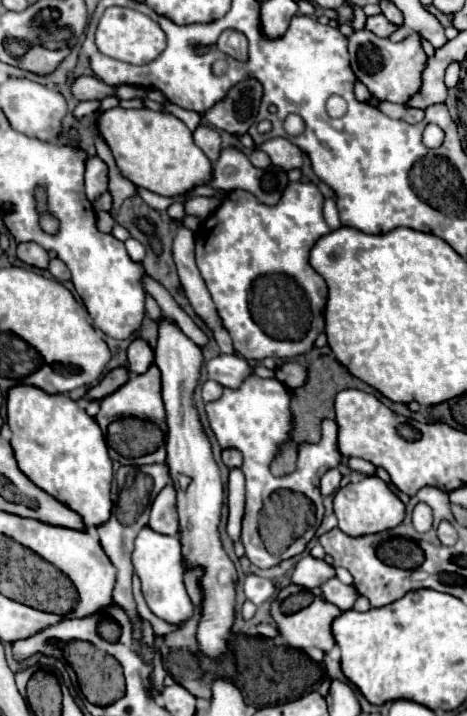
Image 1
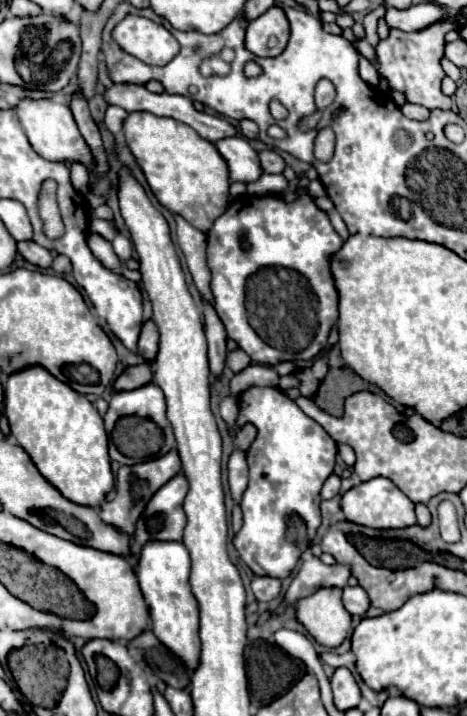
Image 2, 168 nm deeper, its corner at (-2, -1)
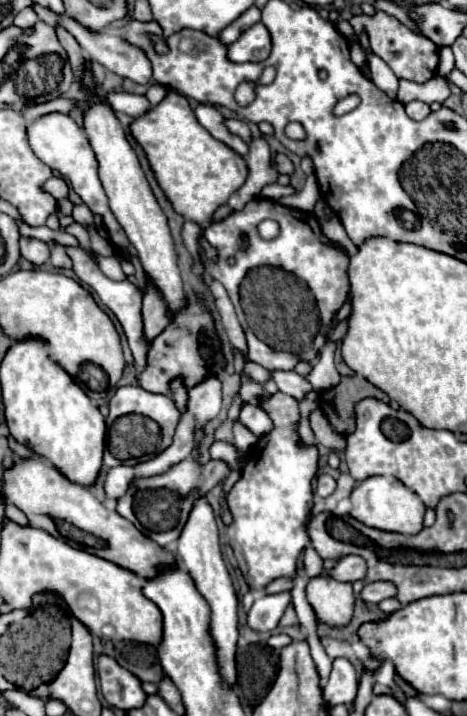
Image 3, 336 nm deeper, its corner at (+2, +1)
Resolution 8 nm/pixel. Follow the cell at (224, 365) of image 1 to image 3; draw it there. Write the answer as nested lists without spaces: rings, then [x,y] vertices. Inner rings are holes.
[[[276,370],[276,372],[272,372],[272,380],[276,382],[276,386],[278,386],[278,390],[280,392],[284,392],[284,394],[288,394],[288,396],[292,396],[292,398],[296,398],[298,402],[300,400],[304,400],[314,388],[312,388],[312,384],[304,378],[304,376],[300,376],[300,374],[296,374],[296,372],[282,372],[282,370]]]

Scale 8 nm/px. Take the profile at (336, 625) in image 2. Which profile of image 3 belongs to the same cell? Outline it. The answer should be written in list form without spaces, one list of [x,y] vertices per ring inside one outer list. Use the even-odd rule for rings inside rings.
[[[322,574],[308,582],[306,594],[316,616],[324,624],[346,626],[350,622],[356,604],[350,582],[338,582],[336,578]]]

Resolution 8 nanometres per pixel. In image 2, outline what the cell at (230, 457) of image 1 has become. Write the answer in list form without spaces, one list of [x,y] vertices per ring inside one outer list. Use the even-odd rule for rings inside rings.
[[[246,424],[242,430],[236,432],[236,448],[242,450],[242,452],[246,452],[250,448],[254,436],[256,436],[256,428],[252,424]]]

